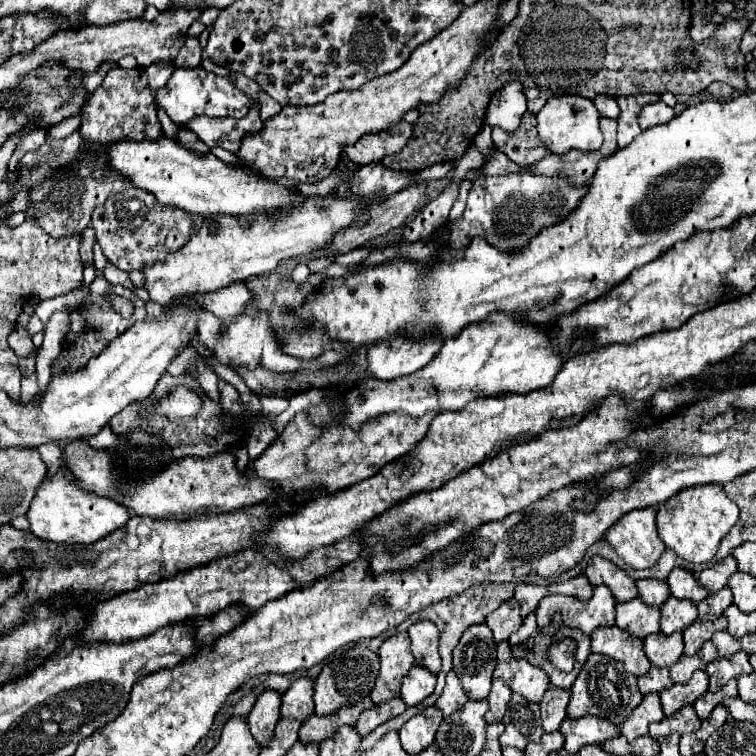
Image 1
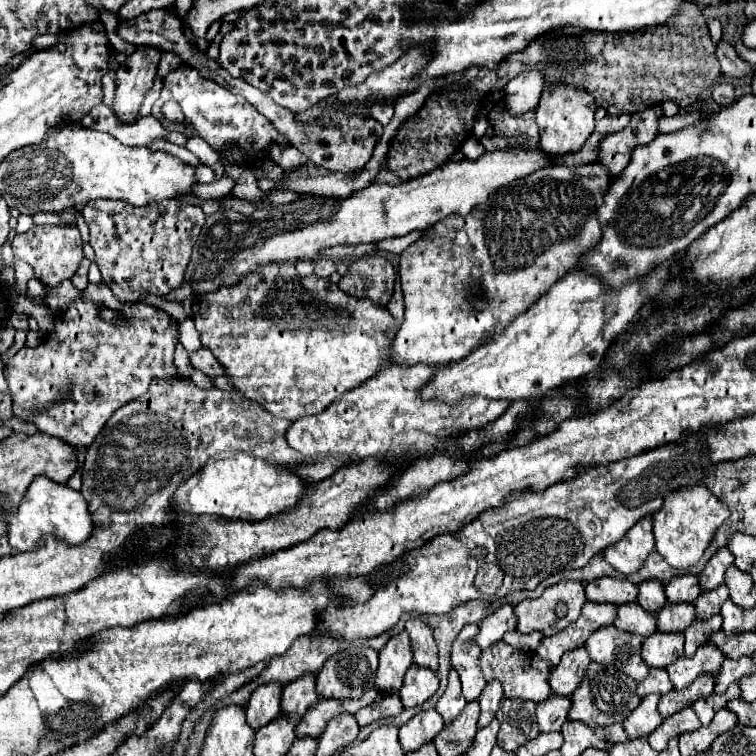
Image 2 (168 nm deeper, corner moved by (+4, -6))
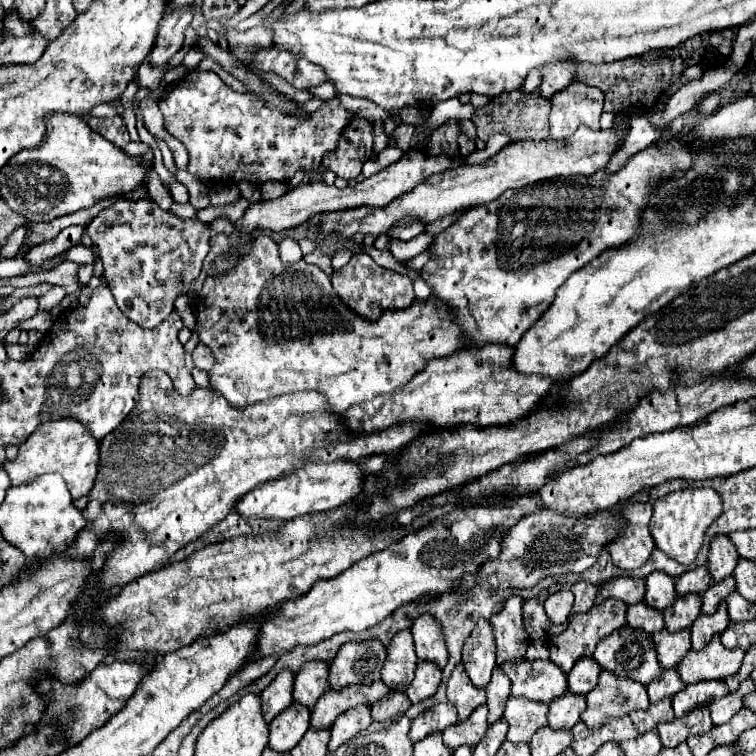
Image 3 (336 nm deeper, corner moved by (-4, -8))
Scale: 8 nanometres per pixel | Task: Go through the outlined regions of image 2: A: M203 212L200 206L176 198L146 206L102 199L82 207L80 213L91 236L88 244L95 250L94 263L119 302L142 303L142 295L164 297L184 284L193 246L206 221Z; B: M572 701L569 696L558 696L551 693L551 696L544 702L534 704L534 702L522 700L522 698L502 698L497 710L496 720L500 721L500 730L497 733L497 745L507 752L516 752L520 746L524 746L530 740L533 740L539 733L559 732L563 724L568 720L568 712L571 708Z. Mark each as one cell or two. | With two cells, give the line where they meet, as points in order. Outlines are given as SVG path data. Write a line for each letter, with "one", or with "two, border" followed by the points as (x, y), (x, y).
A: one
B: two, border (536, 704), (535, 716), (540, 732)

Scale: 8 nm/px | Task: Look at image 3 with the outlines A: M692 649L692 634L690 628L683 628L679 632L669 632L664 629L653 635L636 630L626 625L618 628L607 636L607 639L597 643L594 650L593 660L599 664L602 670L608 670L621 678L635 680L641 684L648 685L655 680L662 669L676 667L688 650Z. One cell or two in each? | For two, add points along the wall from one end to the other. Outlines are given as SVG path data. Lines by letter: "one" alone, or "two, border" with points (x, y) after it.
A: two, border (652, 635), (656, 659), (662, 668)

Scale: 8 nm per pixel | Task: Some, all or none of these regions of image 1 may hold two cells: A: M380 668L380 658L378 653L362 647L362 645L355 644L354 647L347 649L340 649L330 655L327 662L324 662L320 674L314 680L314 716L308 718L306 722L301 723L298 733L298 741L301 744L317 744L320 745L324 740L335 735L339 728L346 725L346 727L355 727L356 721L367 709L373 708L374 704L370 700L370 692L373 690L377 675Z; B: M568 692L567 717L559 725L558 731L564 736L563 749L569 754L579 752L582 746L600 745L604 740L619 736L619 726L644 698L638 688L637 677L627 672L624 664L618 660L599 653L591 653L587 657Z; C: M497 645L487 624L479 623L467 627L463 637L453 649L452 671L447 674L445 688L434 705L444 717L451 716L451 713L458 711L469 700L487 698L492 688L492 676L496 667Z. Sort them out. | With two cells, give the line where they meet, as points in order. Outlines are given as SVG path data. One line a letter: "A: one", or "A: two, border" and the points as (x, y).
A: two, border (369, 697), (363, 697), (353, 705), (343, 707), (329, 715), (314, 716)
B: two, border (567, 717), (580, 717), (590, 714), (607, 719), (618, 726)
C: two, border (452, 671), (461, 685), (469, 699)

